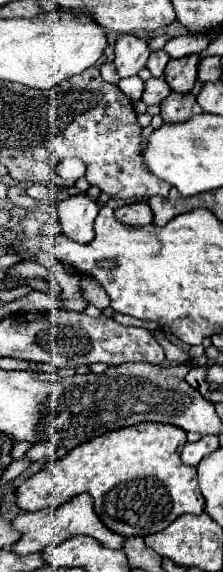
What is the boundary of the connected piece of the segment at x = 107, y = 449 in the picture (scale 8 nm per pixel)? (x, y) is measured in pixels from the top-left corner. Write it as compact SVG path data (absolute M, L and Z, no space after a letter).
M140 423L126 429L116 429L112 433L100 435L92 441L86 441L74 447L66 457L58 461L48 461L44 469L20 485L16 491L18 507L24 511L40 511L40 509L56 509L62 503L70 501L80 493L88 493L94 499L94 511L100 521L114 533L122 537L134 535L152 535L166 529L180 515L192 513L200 515L204 511L204 497L198 489L196 469L184 465L180 453L186 445L186 433L176 425L166 423Z

